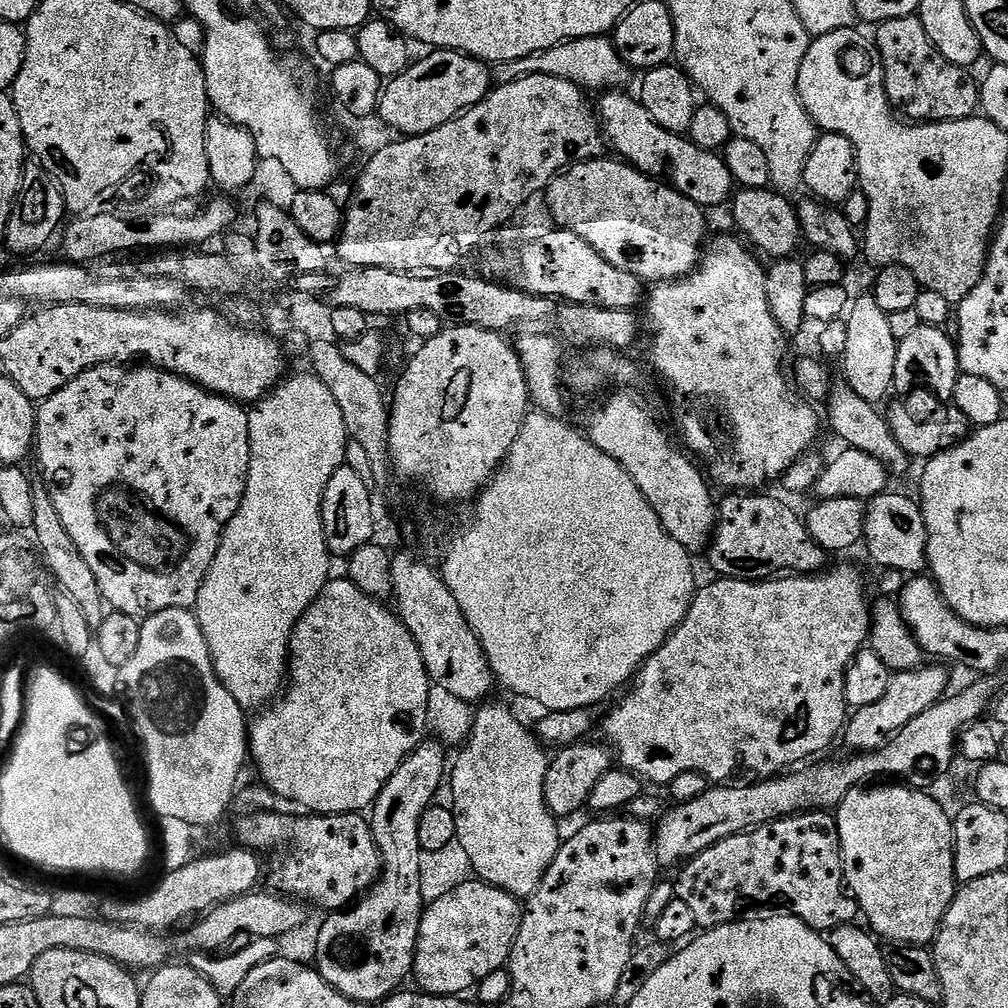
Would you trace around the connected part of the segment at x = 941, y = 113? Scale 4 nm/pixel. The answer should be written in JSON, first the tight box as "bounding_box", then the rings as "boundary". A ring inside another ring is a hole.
{"bounding_box":[874,15,980,124],"boundary":[[[919,15],[887,20],[875,29],[874,43],[880,53],[882,91],[893,113],[908,122],[939,124],[942,120],[965,120],[980,108],[980,84],[967,68],[959,68],[934,50]]]}

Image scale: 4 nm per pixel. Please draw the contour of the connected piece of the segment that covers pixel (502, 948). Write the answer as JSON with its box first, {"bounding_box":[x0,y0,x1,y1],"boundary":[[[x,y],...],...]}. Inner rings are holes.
{"bounding_box":[412,878,522,998],"boundary":[[[471,878],[465,881],[464,884],[458,886],[449,893],[443,894],[442,898],[437,901],[429,903],[424,910],[424,917],[420,919],[420,929],[418,930],[418,942],[416,943],[416,957],[414,958],[414,966],[412,967],[414,973],[415,987],[419,991],[429,996],[451,996],[453,998],[459,997],[460,992],[471,993],[477,984],[482,982],[482,978],[486,978],[486,974],[494,974],[494,970],[505,967],[509,958],[512,957],[512,947],[518,938],[518,930],[520,929],[520,918],[522,915],[522,904],[515,896],[511,896],[506,890],[495,888],[492,884],[486,884],[479,878]]]}

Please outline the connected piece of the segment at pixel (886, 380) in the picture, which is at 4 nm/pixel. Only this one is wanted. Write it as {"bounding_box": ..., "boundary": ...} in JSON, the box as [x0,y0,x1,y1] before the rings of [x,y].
{"bounding_box":[842,292,898,400],"boundary":[[[866,292],[855,300],[850,314],[847,313],[846,322],[848,338],[846,354],[842,358],[846,368],[845,380],[859,397],[871,400],[886,397],[894,386],[894,362],[898,346],[891,333],[888,313],[878,306],[871,293]]]}

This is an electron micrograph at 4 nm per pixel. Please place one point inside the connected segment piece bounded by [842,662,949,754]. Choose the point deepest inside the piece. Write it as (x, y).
(911, 693)

